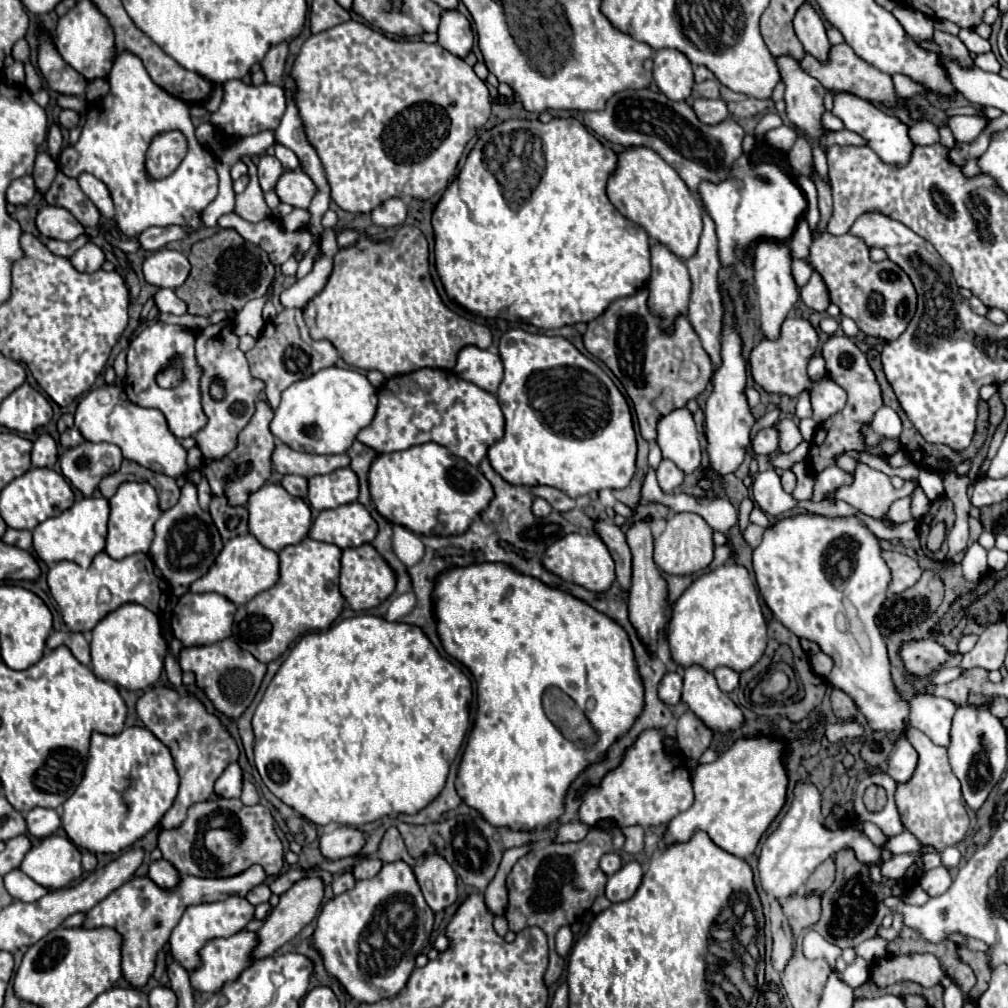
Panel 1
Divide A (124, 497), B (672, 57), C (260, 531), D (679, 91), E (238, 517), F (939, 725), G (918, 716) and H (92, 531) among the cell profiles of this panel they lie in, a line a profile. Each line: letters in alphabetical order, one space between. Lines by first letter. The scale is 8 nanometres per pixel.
A
B D
C
E
F G
H

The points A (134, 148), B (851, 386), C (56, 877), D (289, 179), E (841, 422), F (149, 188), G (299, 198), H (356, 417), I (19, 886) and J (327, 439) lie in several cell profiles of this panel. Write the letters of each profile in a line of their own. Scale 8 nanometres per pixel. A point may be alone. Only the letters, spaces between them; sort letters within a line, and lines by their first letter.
A F
B E
C
D G
H J
I

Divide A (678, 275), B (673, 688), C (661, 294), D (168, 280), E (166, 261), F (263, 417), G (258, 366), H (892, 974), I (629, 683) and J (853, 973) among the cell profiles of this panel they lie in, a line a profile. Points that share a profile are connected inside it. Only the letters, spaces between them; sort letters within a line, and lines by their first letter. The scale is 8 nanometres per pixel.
A C
B
D E
F
G
H
I
J

